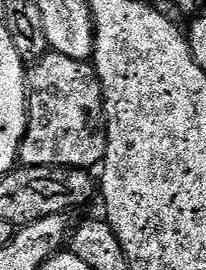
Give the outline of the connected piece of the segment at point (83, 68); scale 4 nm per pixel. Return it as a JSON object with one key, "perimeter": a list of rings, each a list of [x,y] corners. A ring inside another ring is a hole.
{"perimeter":[[[49,53],[39,62],[30,64],[27,71],[27,135],[19,147],[19,163],[25,167],[74,167],[76,169],[98,168],[107,155],[107,116],[103,113],[103,86],[90,62],[73,57]]]}

